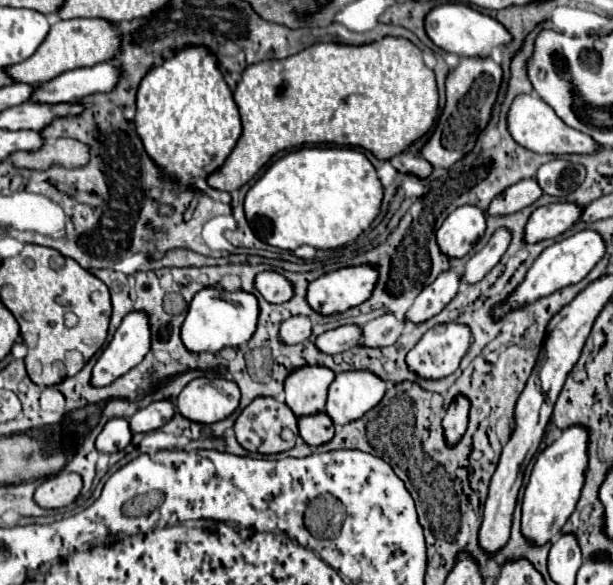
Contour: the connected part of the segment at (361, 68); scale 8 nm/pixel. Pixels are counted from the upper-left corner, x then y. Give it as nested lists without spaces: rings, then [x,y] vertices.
[[[385,37],[383,41],[357,47],[339,43],[315,43],[287,59],[269,59],[255,63],[243,71],[233,99],[243,119],[243,133],[225,165],[207,177],[209,187],[217,191],[235,191],[243,187],[275,153],[301,145],[333,143],[363,147],[377,159],[387,161],[427,135],[439,111],[439,95],[433,71],[423,63],[421,49],[401,37]]]

